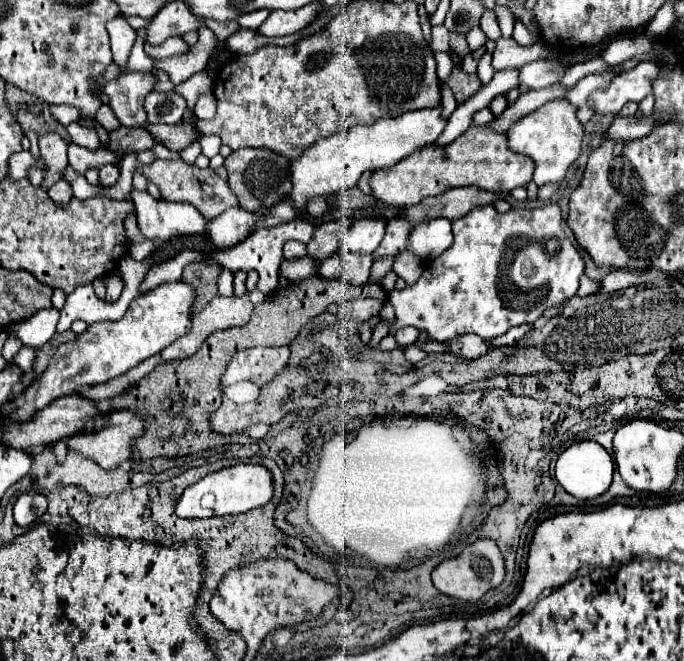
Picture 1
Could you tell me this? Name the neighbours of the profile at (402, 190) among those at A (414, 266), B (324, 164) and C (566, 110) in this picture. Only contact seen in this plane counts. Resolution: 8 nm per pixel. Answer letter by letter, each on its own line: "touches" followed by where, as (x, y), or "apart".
A: apart
B: touches (399, 161)
C: touches (521, 153)

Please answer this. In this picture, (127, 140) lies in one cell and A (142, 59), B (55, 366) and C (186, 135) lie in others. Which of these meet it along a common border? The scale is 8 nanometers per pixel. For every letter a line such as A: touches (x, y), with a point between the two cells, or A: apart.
A: apart
B: apart
C: touches (150, 133)

